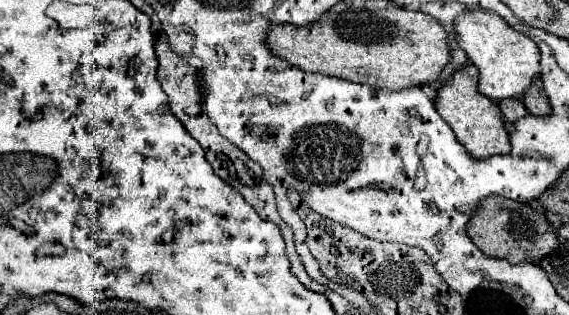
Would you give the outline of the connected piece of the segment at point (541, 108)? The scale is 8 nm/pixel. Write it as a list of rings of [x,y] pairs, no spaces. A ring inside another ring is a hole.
[[[535,81],[535,85],[531,85],[531,89],[523,95],[523,103],[531,115],[545,117],[551,113],[551,105],[549,105],[549,99],[543,91],[541,81]]]

